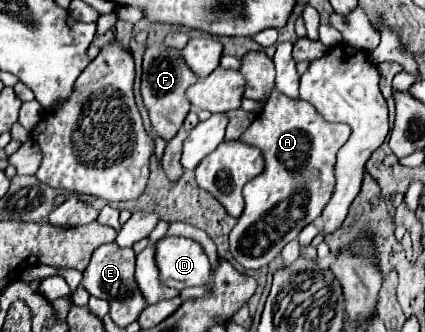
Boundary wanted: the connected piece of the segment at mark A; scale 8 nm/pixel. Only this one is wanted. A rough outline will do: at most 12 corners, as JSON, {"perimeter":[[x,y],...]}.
{"perimeter":[[271,93],[241,135],[265,173],[229,235],[269,265],[321,215],[351,129]]}

